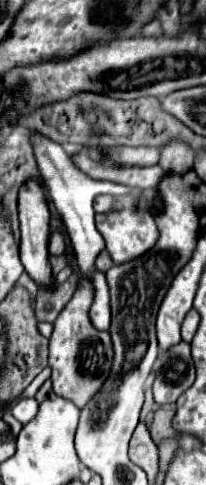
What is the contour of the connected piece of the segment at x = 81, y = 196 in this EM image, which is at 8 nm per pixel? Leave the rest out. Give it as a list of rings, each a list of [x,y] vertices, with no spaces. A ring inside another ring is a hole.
[[[31,132],[31,146],[35,152],[35,160],[39,166],[41,176],[45,176],[45,184],[49,184],[49,196],[57,208],[57,212],[63,216],[63,222],[67,226],[67,234],[71,238],[75,256],[77,256],[77,264],[83,276],[89,276],[89,280],[93,280],[95,286],[95,302],[93,308],[89,312],[89,316],[93,318],[93,326],[107,330],[109,322],[111,322],[111,304],[109,304],[109,288],[105,282],[105,274],[95,270],[93,262],[97,258],[97,254],[103,250],[103,236],[99,234],[99,230],[95,228],[95,210],[93,210],[93,198],[97,194],[111,194],[115,198],[123,198],[129,196],[131,190],[127,186],[109,182],[109,180],[93,180],[91,176],[83,174],[81,170],[75,168],[75,164],[71,162],[69,154],[53,140],[49,140],[47,136],[41,136],[39,132]]]

